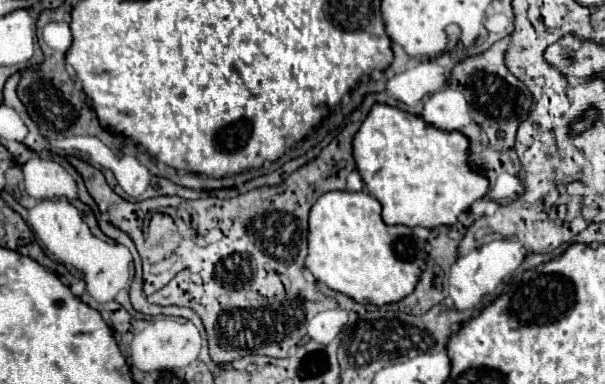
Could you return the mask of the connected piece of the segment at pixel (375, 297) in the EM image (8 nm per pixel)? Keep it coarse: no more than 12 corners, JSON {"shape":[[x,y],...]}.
{"shape":[[368,192],[320,196],[306,268],[360,304],[412,292],[428,242]]}

